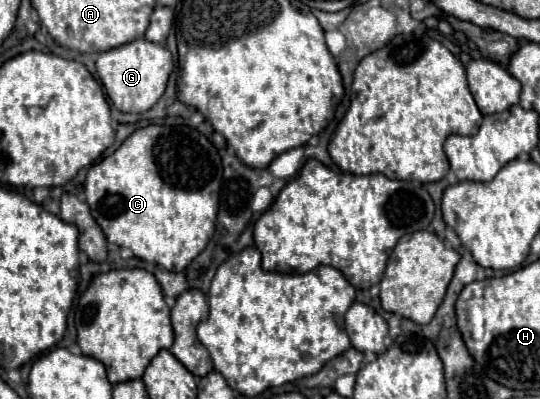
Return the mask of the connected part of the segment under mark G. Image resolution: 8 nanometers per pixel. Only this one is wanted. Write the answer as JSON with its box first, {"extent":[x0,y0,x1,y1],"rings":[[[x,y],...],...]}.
{"extent":[96,37,174,113],"rings":[[[138,37],[110,51],[104,51],[96,59],[97,76],[100,77],[108,97],[112,99],[116,109],[128,111],[128,113],[148,111],[162,97],[172,69],[174,69],[174,63],[168,47],[146,41],[144,37]]]}

